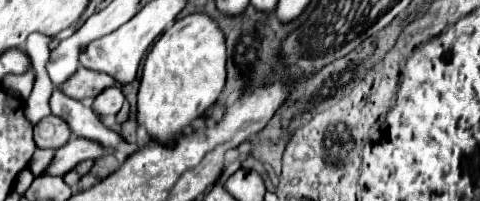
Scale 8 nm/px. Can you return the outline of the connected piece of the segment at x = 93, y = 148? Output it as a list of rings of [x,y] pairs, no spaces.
[[[73,138],[63,148],[59,148],[55,152],[55,158],[53,158],[51,166],[47,168],[47,174],[63,176],[75,164],[79,164],[79,162],[83,162],[87,158],[97,160],[103,154],[107,154],[107,150],[103,150],[103,146],[99,146],[97,142],[91,142],[87,138]]]

